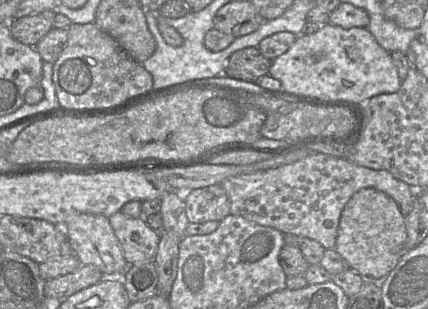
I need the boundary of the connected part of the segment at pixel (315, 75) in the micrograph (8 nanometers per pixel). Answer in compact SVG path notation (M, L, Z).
M330 23L316 33L298 35L288 51L272 61L269 75L281 82L282 91L307 102L347 104L357 108L363 108L362 103L376 95L397 92L402 83L391 54L377 43L367 28L344 29Z

